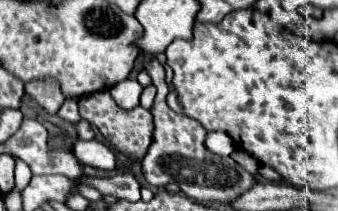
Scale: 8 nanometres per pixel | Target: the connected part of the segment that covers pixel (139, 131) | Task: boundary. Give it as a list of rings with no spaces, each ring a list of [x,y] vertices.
[[[99,91],[99,93],[87,95],[79,101],[79,115],[87,123],[91,123],[117,153],[127,157],[129,163],[141,161],[143,155],[147,153],[147,147],[149,147],[151,135],[153,135],[153,115],[147,109],[143,109],[143,107],[135,107],[129,111],[121,109],[109,91]]]

